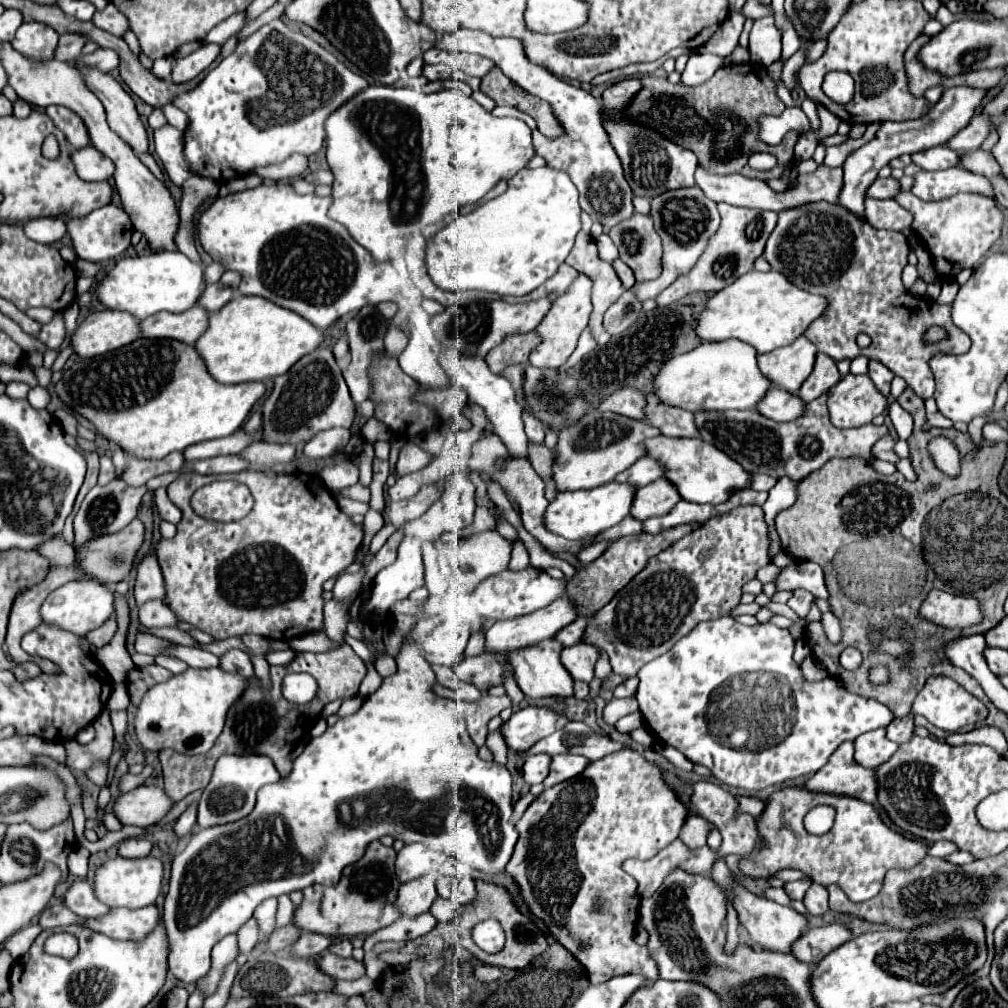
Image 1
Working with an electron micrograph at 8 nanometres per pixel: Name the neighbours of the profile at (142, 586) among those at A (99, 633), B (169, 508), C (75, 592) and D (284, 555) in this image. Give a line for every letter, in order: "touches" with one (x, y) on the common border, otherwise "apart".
A: apart
B: apart
C: apart
D: touches (162, 574)

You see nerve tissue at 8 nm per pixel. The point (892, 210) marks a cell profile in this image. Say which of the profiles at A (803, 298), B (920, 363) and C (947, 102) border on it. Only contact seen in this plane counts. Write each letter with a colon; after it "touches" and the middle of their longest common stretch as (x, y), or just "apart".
A: apart
B: touches (881, 228)
C: touches (864, 209)

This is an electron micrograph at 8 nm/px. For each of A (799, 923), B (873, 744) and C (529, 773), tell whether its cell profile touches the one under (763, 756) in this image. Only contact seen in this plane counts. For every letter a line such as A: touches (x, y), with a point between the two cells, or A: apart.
A: apart
B: touches (868, 732)
C: apart

